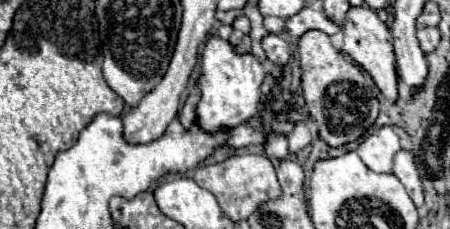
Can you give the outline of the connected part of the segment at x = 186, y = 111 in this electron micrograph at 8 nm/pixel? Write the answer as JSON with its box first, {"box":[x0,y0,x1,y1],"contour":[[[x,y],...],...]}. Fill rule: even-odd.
{"box":[180,85,198,127],"contour":[[[198,85],[192,87],[188,99],[186,99],[184,105],[182,105],[180,119],[182,119],[182,125],[184,125],[184,127],[190,127],[192,121],[194,121],[194,105],[198,105]]]}

